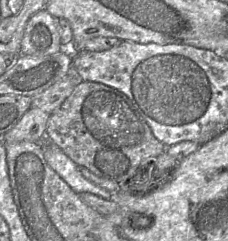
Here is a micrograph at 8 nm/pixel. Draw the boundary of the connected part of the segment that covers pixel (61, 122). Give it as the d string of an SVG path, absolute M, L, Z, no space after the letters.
M79 80L69 97L50 116L46 138L79 167L119 184L124 184L137 171L141 170L141 175L144 174L151 169L155 159L166 151L166 146L153 135L147 122L127 96L102 83Z

